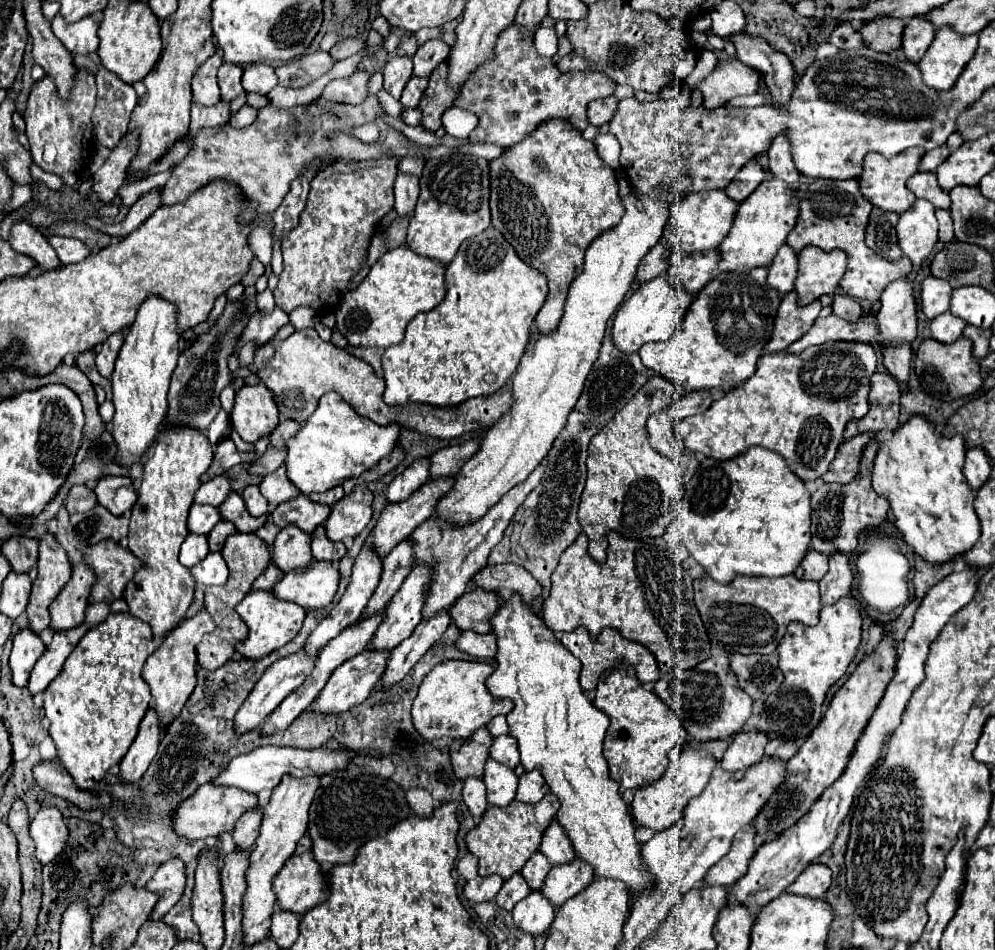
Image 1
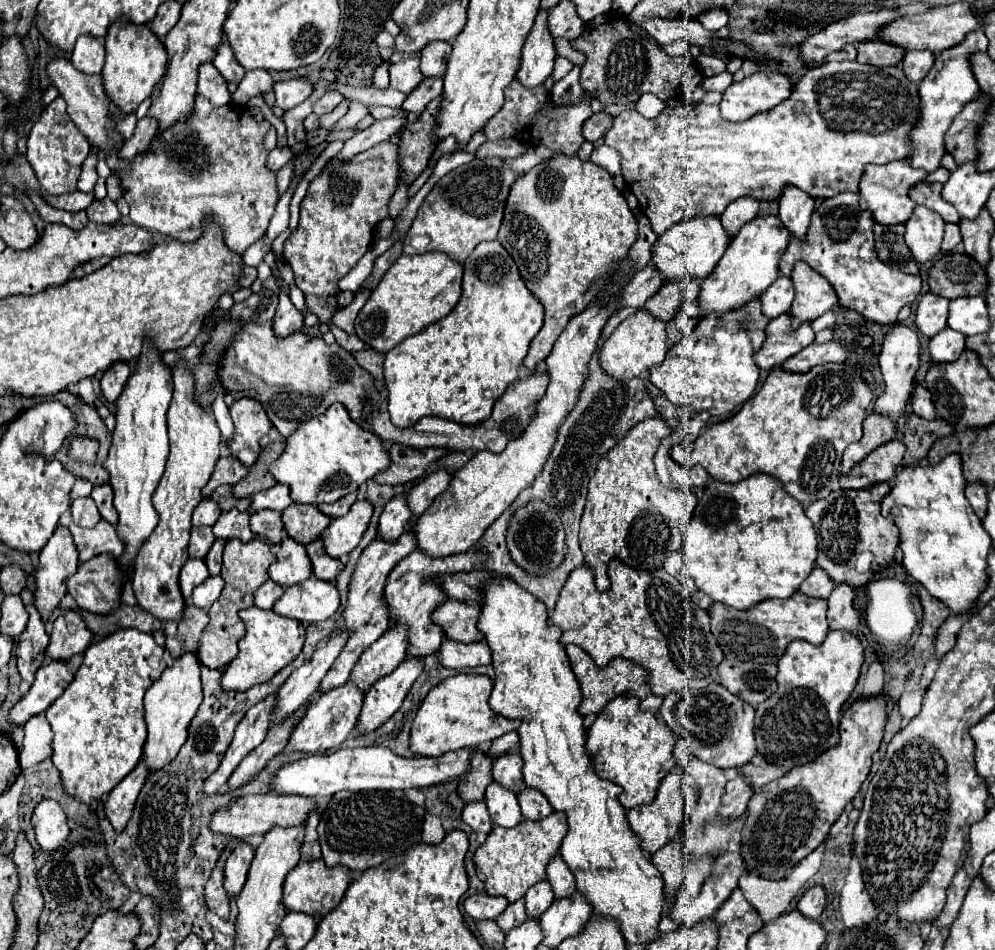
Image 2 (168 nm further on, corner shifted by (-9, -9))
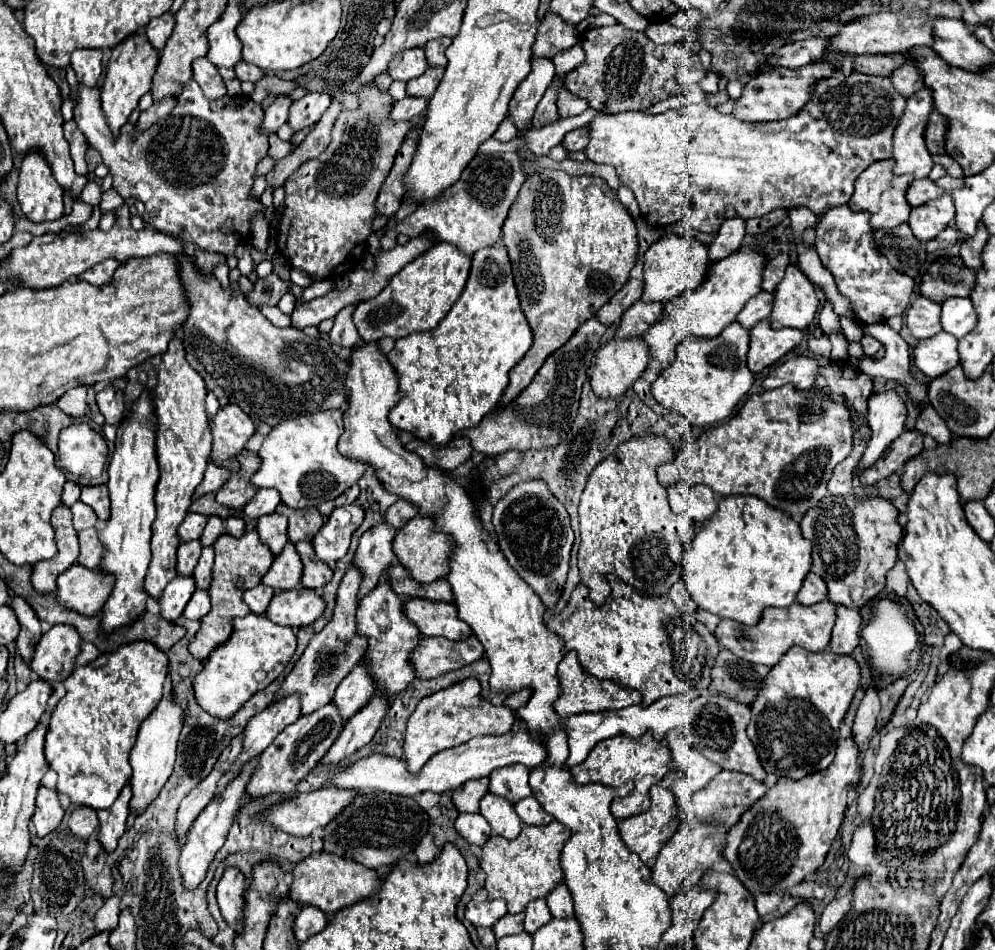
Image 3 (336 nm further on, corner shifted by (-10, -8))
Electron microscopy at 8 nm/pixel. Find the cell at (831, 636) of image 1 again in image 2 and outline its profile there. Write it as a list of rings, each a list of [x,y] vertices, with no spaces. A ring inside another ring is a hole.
[[[837,583],[829,595],[827,621],[831,629],[821,645],[811,645],[803,639],[793,641],[785,655],[779,659],[777,671],[777,691],[771,699],[759,703],[755,715],[755,739],[757,751],[773,765],[791,771],[797,765],[805,765],[817,759],[823,751],[839,741],[839,713],[841,705],[849,699],[861,665],[863,665],[863,645],[855,635],[861,613],[853,607],[853,587],[849,583]]]

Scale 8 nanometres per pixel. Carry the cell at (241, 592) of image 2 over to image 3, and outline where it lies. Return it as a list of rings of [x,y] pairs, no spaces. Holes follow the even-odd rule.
[[[246,530],[240,538],[234,536],[220,536],[214,542],[214,566],[212,566],[212,584],[208,588],[212,610],[200,620],[200,630],[192,638],[188,650],[194,658],[206,660],[212,648],[216,648],[220,642],[226,642],[230,638],[232,630],[232,620],[236,616],[246,616],[250,610],[246,602],[242,600],[242,594],[248,588],[254,588],[260,584],[262,574],[270,568],[274,560],[274,554],[268,550],[266,544],[262,544],[260,536],[256,530]]]

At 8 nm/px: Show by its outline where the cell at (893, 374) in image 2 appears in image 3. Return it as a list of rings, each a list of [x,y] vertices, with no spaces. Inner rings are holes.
[[[894,390],[872,394],[872,398],[868,400],[868,426],[872,430],[872,436],[868,440],[864,456],[856,464],[854,470],[856,480],[866,468],[870,468],[884,454],[892,440],[896,440],[904,432],[904,422],[906,406]]]

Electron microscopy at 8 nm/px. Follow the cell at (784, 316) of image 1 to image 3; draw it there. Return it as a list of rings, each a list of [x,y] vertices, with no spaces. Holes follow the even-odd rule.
[[[760,320],[750,330],[750,350],[748,350],[748,368],[756,374],[764,368],[778,362],[786,352],[802,342],[802,332],[784,328],[772,330],[768,320]]]

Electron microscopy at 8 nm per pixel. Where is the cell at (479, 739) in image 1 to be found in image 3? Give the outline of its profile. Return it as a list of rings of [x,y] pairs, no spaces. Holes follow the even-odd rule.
[[[480,778],[480,782],[466,782],[464,786],[460,786],[460,790],[454,792],[452,802],[458,812],[476,814],[478,802],[484,798],[486,792],[488,792],[488,778]]]

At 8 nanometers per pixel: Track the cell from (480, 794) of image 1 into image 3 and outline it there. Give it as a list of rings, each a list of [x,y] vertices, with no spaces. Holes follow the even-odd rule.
[[[460,814],[456,818],[456,830],[458,834],[468,842],[468,844],[478,844],[484,846],[486,840],[490,838],[490,830],[488,830],[488,822],[484,822],[484,818],[480,814]]]

